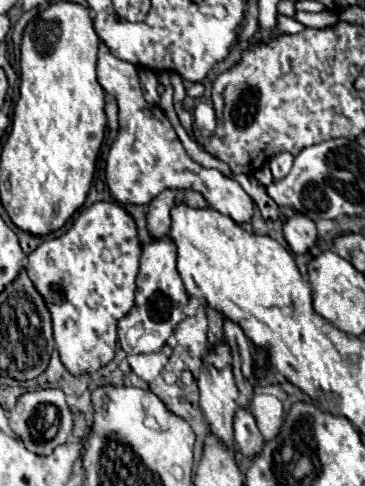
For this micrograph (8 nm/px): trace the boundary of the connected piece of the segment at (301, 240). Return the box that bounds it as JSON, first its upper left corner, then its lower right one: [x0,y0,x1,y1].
[283,212,317,254]

